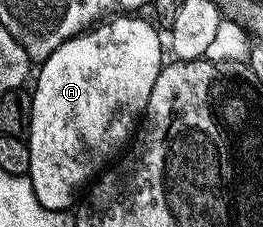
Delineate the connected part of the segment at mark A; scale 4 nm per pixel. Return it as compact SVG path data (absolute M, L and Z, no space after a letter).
M133 16L113 17L105 20L110 20L110 22L102 21L100 24L94 25L92 28L84 32L74 33L74 38L67 39L58 50L51 51L49 59L42 64L41 71L37 74L37 87L32 87L33 115L31 116L31 124L27 131L27 141L29 143L29 151L31 152L31 168L29 169L27 177L29 183L33 185L33 191L39 200L39 204L43 204L45 210L68 211L70 209L69 205L76 200L77 193L81 190L81 185L83 185L83 190L86 183L90 180L96 179L98 175L100 175L102 171L104 171L106 167L108 167L110 163L112 163L114 159L116 159L118 155L130 145L131 139L134 137L135 131L138 129L139 123L142 121L145 109L147 108L147 100L151 96L151 88L155 84L155 80L161 71L163 65L163 57L161 58L163 38L160 38L160 36L157 35L156 28L145 18L129 18Z

